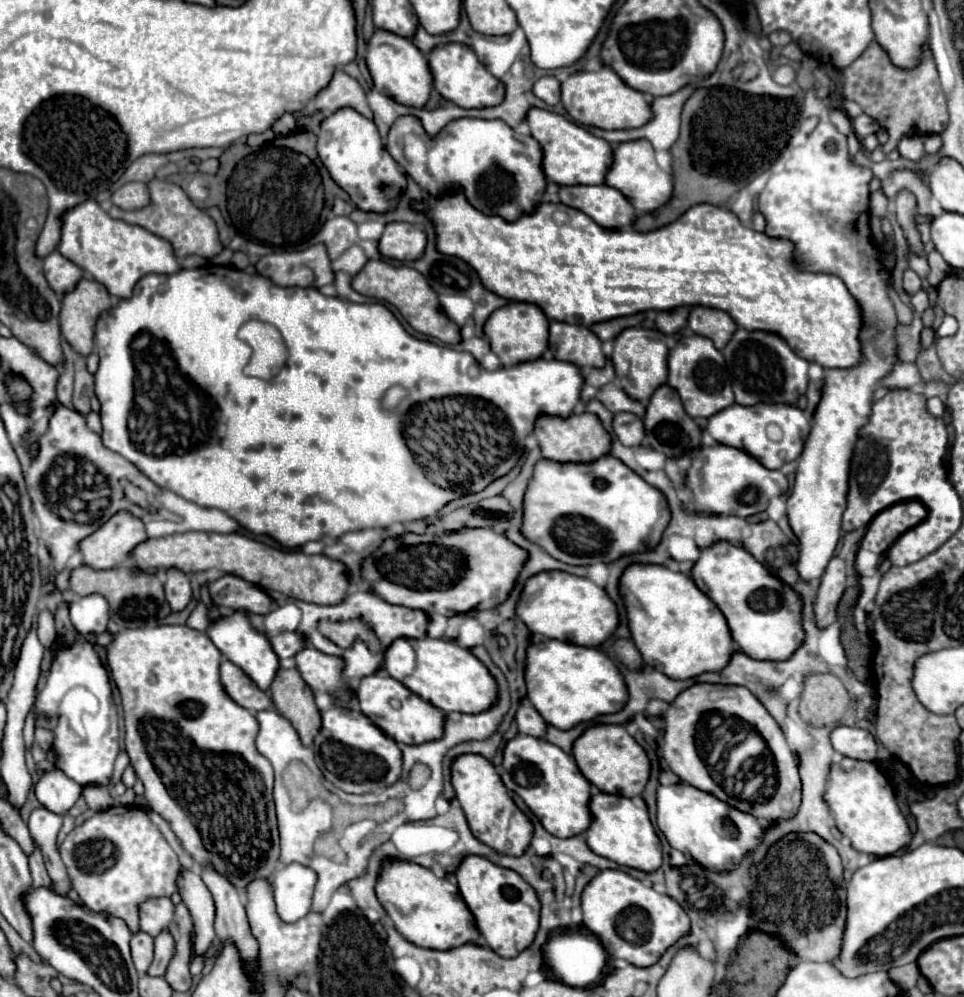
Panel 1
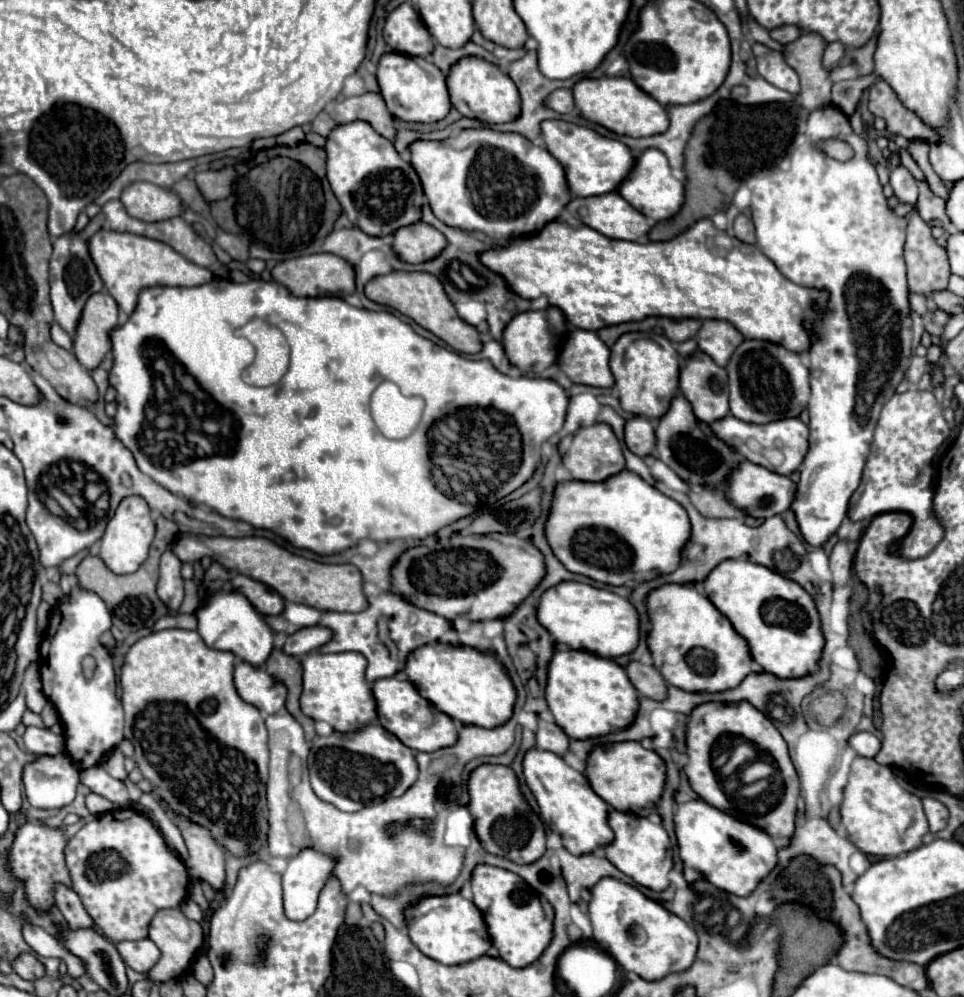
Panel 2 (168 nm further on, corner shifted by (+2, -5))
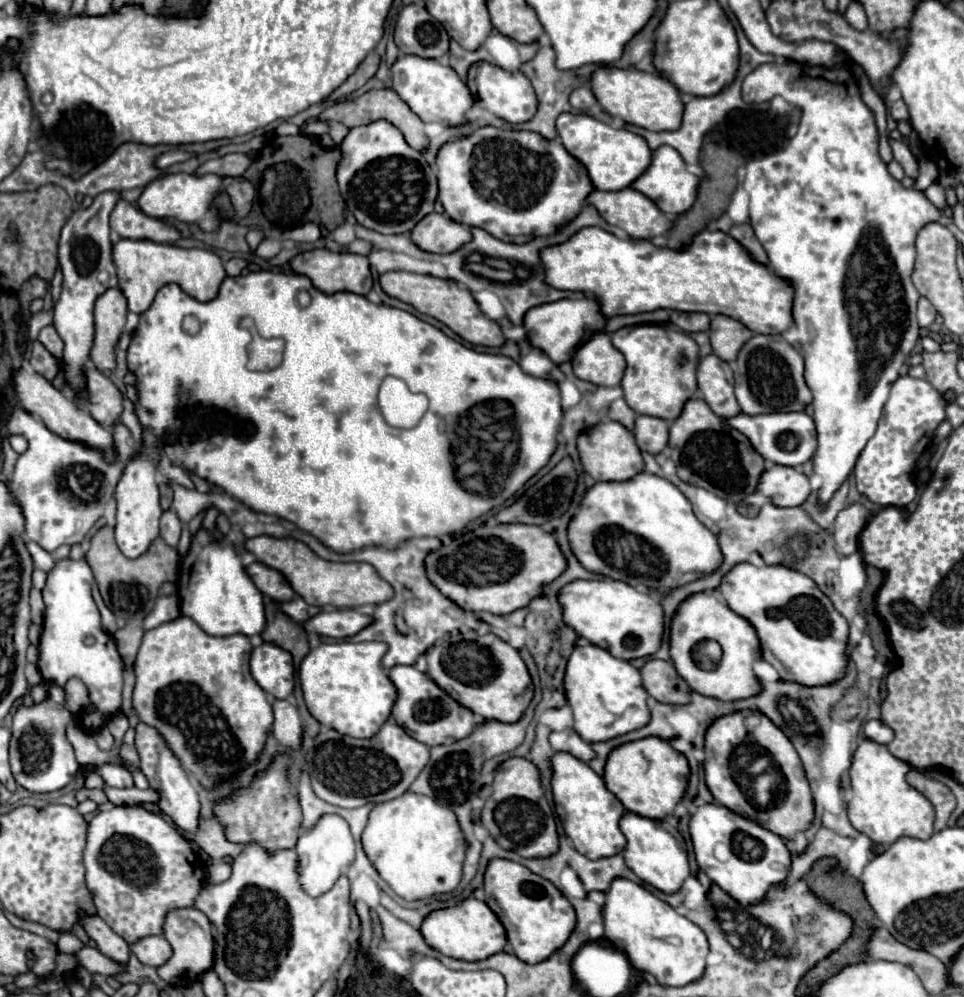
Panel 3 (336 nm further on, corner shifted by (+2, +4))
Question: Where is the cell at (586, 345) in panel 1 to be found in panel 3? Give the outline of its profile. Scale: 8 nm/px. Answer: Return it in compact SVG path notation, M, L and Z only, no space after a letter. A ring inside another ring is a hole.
M595 332L577 348L571 366L581 380L597 386L619 386L625 358L613 348L607 332Z

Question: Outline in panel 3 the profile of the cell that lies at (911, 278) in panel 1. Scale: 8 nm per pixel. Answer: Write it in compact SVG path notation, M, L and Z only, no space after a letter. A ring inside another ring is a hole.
M921 296L921 298L919 298L919 306L917 306L917 320L919 320L919 326L927 328L929 324L933 324L935 316L937 316L937 310L933 308L933 304Z

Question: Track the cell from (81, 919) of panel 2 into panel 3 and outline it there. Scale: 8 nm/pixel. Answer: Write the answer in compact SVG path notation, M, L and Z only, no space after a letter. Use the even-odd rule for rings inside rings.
M79 910L79 926L87 932L89 938L97 942L97 948L111 960L123 964L129 958L129 944L121 936L117 936L97 914L91 916Z

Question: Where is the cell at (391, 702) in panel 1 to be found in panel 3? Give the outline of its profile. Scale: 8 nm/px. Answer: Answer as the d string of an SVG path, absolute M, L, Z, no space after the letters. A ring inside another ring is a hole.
M393 666L389 670L389 678L395 684L397 698L391 710L391 718L415 740L423 742L425 746L437 744L453 744L477 726L477 720L471 710L455 702L447 692L443 692L427 674L415 670L415 666Z

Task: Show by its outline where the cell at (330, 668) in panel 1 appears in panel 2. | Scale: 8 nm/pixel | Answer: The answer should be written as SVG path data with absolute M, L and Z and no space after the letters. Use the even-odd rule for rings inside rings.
M347 651L323 655L311 652L303 661L303 695L301 709L313 721L327 721L333 731L351 733L365 725L377 723L377 703L371 685L365 681L365 657L361 653Z

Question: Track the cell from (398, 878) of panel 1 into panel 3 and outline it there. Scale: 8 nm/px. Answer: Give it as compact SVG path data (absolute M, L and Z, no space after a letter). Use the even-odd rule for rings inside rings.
M465 898L463 902L451 906L451 908L441 908L441 910L433 910L425 916L423 924L421 924L421 934L425 938L425 942L441 952L443 956L451 956L457 960L483 960L495 952L501 952L503 946L507 944L507 936L505 936L505 928L499 922L499 918L493 914L493 910L477 898Z

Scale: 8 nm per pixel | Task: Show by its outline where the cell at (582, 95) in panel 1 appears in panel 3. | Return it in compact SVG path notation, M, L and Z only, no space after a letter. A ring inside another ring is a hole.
M599 66L591 74L589 84L601 108L609 112L611 116L625 120L627 124L635 124L635 126L641 126L653 132L673 130L677 128L677 124L681 124L683 102L679 98L679 92L669 80L657 74L647 74L639 70L623 70L615 66Z

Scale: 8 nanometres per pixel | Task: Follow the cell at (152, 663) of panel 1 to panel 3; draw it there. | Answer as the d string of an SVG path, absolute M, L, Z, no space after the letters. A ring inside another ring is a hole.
M187 616L147 630L139 646L133 662L133 710L137 720L155 728L177 758L183 758L185 752L189 752L189 764L181 766L197 788L215 792L223 782L233 780L251 762L257 762L263 756L273 728L273 712L265 692L249 674L249 652L251 642L247 636L209 636Z

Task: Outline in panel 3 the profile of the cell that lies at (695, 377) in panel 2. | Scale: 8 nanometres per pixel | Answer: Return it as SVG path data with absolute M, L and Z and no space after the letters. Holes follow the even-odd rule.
M715 354L701 358L697 368L697 388L717 416L731 418L741 412L733 394L733 370Z

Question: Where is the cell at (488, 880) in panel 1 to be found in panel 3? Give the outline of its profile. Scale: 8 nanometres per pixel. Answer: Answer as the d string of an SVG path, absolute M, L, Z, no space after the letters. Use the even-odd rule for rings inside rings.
M493 858L483 876L483 890L485 896L493 898L503 910L499 920L507 930L507 942L511 944L513 954L527 964L537 964L549 958L561 944L565 944L569 932L575 928L575 912L569 900L549 880L529 872L529 868L517 862Z

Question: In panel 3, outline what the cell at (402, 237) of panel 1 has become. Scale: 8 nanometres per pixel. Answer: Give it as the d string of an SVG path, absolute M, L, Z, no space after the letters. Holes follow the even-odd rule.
M427 214L413 230L411 240L425 252L453 252L471 240L469 226L449 220L445 214Z

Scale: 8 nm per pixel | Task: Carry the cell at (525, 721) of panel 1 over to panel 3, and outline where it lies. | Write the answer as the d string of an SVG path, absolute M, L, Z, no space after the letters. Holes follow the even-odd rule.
M573 728L569 730L561 730L561 732L551 732L549 734L549 742L553 746L553 750L557 752L569 752L575 758L589 762L593 758L593 750L591 744L585 742Z

